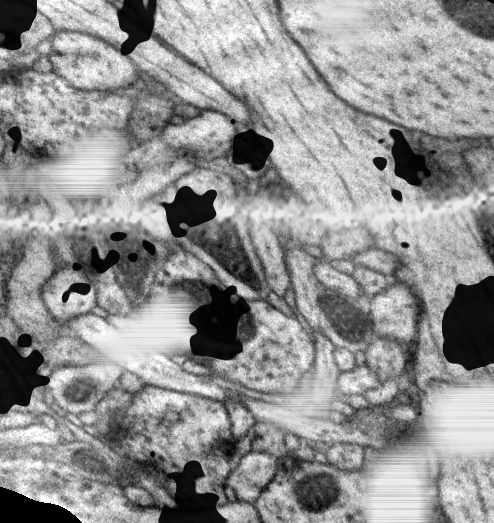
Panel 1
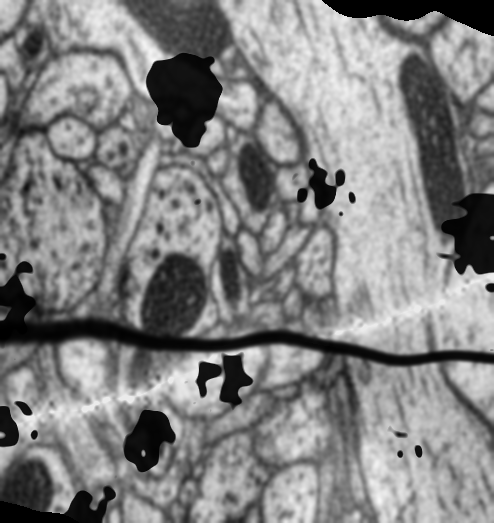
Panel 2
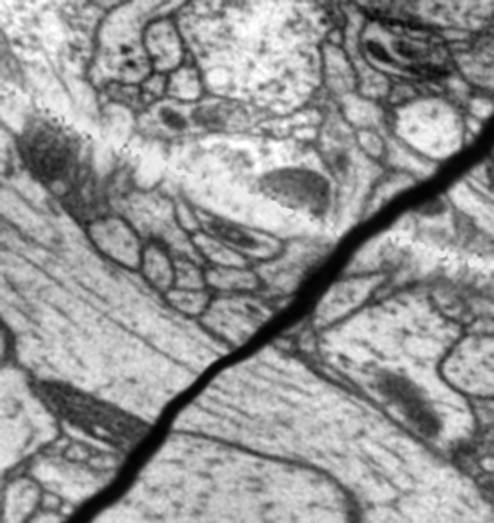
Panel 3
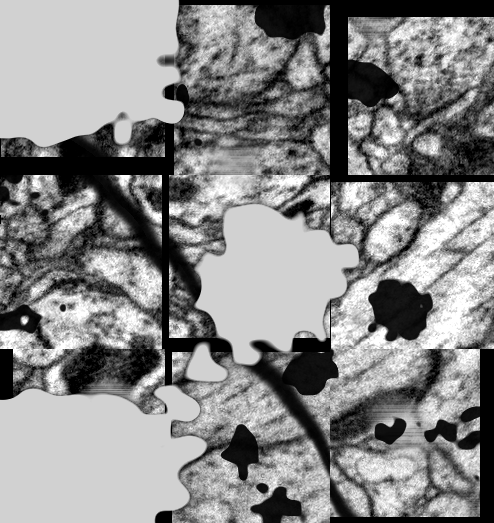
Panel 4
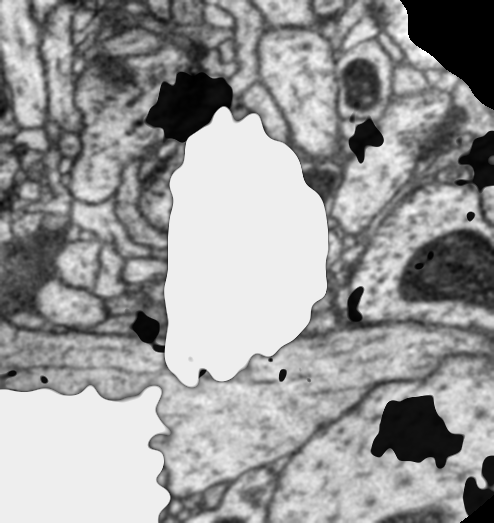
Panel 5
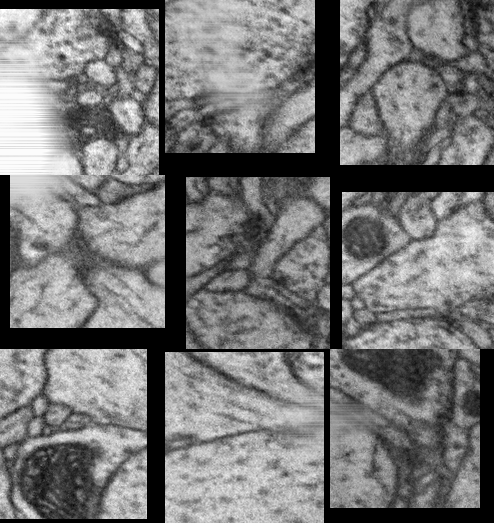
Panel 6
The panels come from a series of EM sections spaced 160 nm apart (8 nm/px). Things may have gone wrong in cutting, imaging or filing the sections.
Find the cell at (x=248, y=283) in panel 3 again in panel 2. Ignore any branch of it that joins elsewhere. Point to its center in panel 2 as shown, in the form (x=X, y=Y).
(x=270, y=237)

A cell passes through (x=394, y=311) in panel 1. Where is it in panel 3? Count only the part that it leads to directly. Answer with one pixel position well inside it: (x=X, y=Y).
(x=114, y=237)

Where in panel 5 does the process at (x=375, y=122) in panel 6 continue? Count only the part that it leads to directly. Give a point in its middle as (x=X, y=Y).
(x=256, y=98)

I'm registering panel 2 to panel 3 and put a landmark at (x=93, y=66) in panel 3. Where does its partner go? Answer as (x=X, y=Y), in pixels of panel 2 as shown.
(x=103, y=68)

